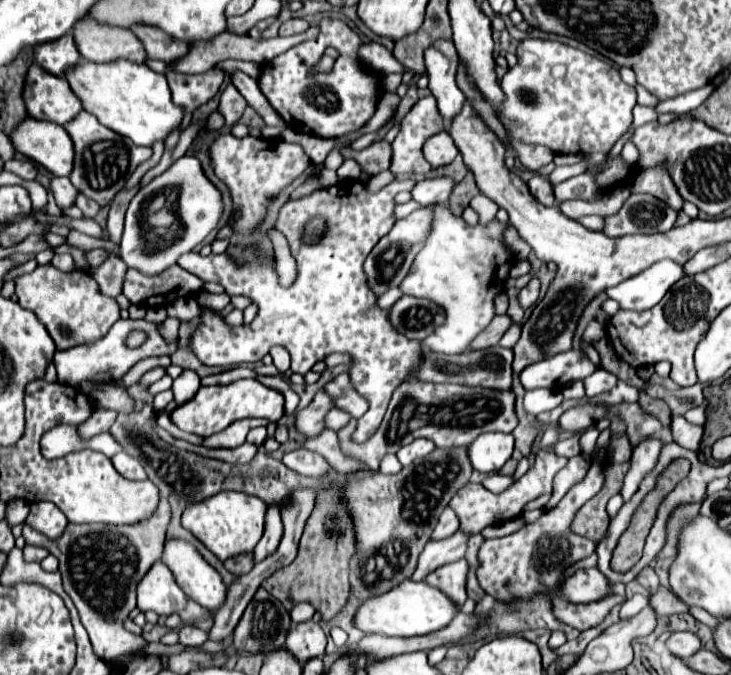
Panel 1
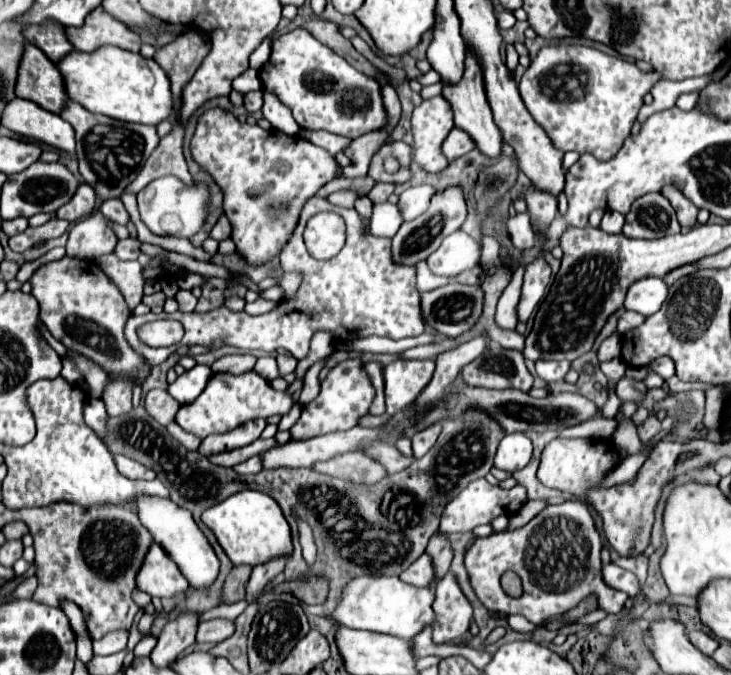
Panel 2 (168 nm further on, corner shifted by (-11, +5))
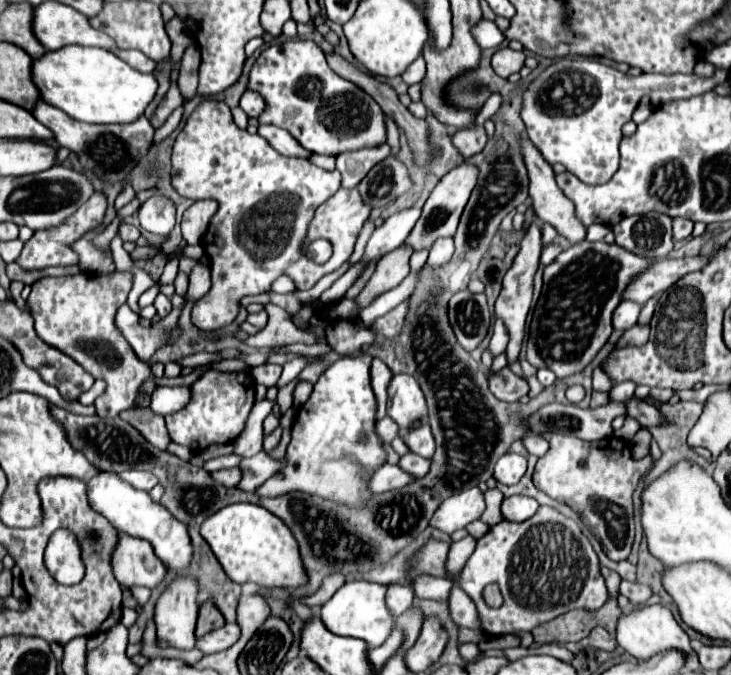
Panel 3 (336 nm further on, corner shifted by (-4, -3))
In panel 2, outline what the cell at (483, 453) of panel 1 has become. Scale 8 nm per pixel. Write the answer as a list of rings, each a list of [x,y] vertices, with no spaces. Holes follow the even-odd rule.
[[[523,432],[505,434],[495,454],[495,466],[507,472],[521,470],[531,460],[531,452],[533,452],[531,440]]]

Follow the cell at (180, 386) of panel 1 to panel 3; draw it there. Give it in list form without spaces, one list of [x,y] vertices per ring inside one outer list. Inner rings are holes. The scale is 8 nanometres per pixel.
[[[162,386],[162,388],[156,388],[152,392],[150,408],[154,414],[166,416],[166,414],[182,410],[188,404],[188,400],[190,400],[190,388],[188,386],[176,386],[176,388]]]

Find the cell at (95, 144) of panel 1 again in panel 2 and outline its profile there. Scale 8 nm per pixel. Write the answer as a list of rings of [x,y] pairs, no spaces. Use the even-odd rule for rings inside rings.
[[[71,102],[71,106],[63,110],[63,118],[75,128],[79,174],[83,182],[87,182],[97,192],[97,206],[103,200],[119,198],[125,186],[137,178],[139,170],[143,168],[143,162],[159,144],[159,136],[153,126],[129,124],[103,114],[93,114],[77,102]]]

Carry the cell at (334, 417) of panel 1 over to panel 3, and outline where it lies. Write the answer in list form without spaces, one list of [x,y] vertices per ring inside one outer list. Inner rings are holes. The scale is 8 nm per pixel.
[[[382,418],[382,420],[378,420],[378,426],[376,426],[376,430],[380,432],[380,438],[384,440],[384,442],[392,442],[396,436],[398,436],[398,424],[392,420],[392,418]]]

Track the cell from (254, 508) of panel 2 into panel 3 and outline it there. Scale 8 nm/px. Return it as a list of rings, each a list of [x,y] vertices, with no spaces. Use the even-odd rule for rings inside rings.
[[[230,504],[212,514],[202,524],[200,532],[210,544],[228,578],[238,584],[254,582],[262,588],[300,588],[308,582],[294,534],[284,522],[280,522],[280,518],[258,504]]]

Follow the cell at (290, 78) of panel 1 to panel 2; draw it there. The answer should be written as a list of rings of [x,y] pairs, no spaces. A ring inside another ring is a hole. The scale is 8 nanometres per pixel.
[[[297,28],[273,40],[273,52],[259,70],[265,90],[271,90],[291,108],[297,124],[305,130],[327,130],[347,138],[359,138],[379,130],[387,122],[381,100],[381,86],[339,58],[307,30]]]

